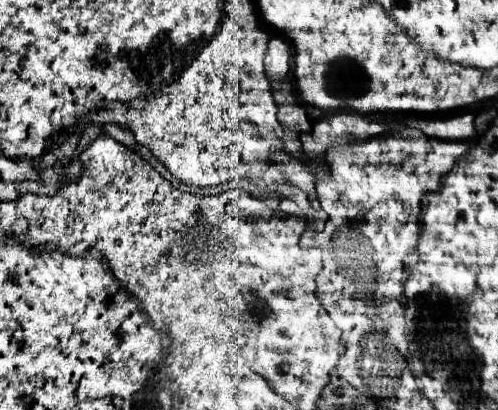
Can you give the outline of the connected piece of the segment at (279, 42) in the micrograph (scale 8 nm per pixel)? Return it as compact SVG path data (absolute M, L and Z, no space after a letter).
M284 37L270 39L270 49L268 49L266 59L264 59L266 73L270 73L274 77L284 77L290 69L290 59L292 59L290 43Z

